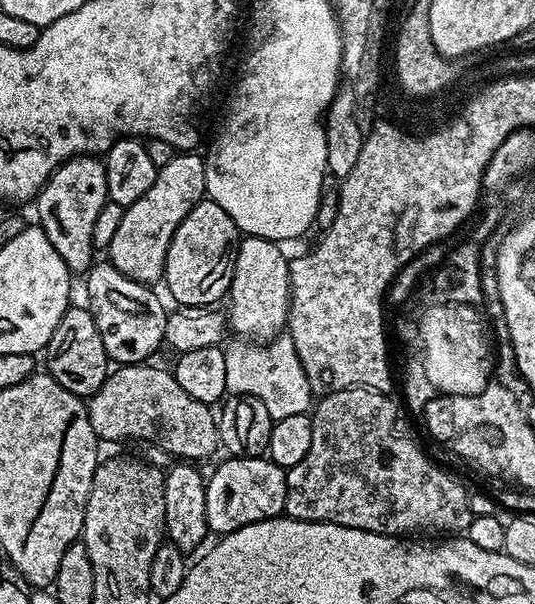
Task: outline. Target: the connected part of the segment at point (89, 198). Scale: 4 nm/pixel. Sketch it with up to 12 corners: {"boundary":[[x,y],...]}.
{"boundary":[[67,159],[33,203],[38,226],[79,277],[97,259],[106,162]]}

